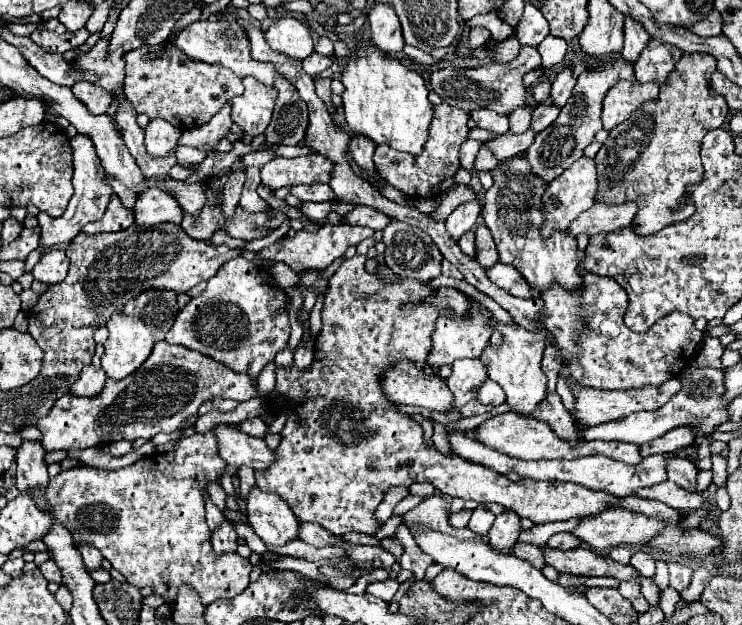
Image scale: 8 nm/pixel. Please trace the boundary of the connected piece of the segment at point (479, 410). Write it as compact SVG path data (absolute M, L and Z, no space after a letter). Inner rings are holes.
M471 400L467 402L463 408L461 408L461 414L463 416L475 416L475 414L483 414L483 412L489 412L491 408L489 406L483 406L479 400Z

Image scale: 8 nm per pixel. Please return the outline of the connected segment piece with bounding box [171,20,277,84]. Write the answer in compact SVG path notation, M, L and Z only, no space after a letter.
M219 20L193 22L185 30L181 30L171 42L177 48L183 48L183 52L189 58L197 58L197 60L203 60L203 62L209 62L209 64L223 64L225 68L233 70L237 76L255 76L257 80L263 80L263 84L273 84L273 80L277 76L277 72L271 64L255 62L251 58L251 48L249 48L247 34L237 24L227 24L227 22L223 24Z

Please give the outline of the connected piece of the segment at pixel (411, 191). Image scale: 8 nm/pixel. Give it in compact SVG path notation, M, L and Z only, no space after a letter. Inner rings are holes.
M445 102L435 106L433 112L433 120L431 120L431 128L429 128L429 140L423 146L423 152L419 156L411 156L405 152L397 152L387 144L377 146L375 150L375 168L377 172L383 176L383 180L391 186L395 186L397 190L401 190L403 194L411 196L411 198L433 198L441 192L445 192L449 186L455 184L455 172L461 168L459 164L459 146L469 138L469 114L447 106Z

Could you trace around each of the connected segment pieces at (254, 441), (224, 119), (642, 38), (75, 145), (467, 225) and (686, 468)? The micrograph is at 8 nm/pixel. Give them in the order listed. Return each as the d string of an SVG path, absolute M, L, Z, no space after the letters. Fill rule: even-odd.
M219 424L215 428L215 438L219 440L219 454L231 466L247 464L255 470L265 470L275 460L275 452L267 448L263 438L249 436L235 426Z
M227 102L225 108L221 108L201 128L183 130L183 134L179 138L179 144L183 144L183 146L195 146L199 150L213 150L215 144L229 134L231 124L233 124L231 122L231 102Z
M625 16L625 42L621 56L629 62L635 62L649 40L651 36L647 36L647 30L637 20L631 20L631 16Z
M77 134L75 138L71 138L71 148L73 148L73 168L75 168L75 176L73 176L75 194L63 216L51 218L45 212L37 214L39 226L41 226L41 244L39 244L41 250L49 250L57 244L71 242L83 230L85 224L101 220L101 216L105 214L105 208L111 200L111 194L113 194L113 190L105 184L105 172L103 172L103 166L99 164L99 156L95 156L95 146L91 144L91 138Z
M471 200L471 202L459 204L459 206L449 214L449 218L445 220L449 234L451 234L455 240L459 240L461 234L465 234L465 232L469 232L471 228L475 228L479 214L481 214L481 204L479 204L479 200Z
M671 456L671 462L667 468L669 468L667 474L669 474L671 482L685 488L687 492L697 490L697 466L693 462L687 462L687 458Z

